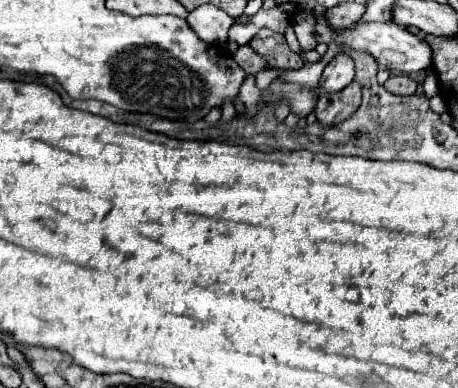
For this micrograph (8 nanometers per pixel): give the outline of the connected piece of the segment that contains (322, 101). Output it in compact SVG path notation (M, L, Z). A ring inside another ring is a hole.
M352 81L342 91L320 95L318 103L316 103L316 117L324 125L340 123L356 111L356 107L360 105L360 99L362 99L360 85L356 81Z

